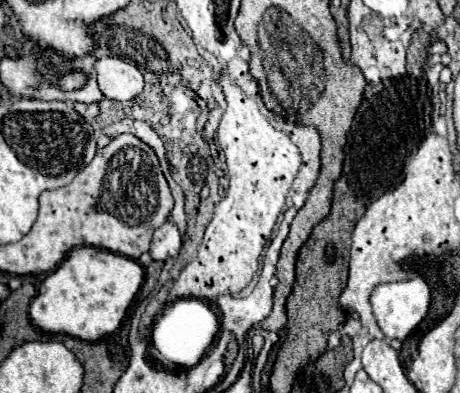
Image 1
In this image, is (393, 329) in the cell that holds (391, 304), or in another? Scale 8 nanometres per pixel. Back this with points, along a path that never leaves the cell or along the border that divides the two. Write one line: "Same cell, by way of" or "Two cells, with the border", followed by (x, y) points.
Same cell, by way of (393, 317)

